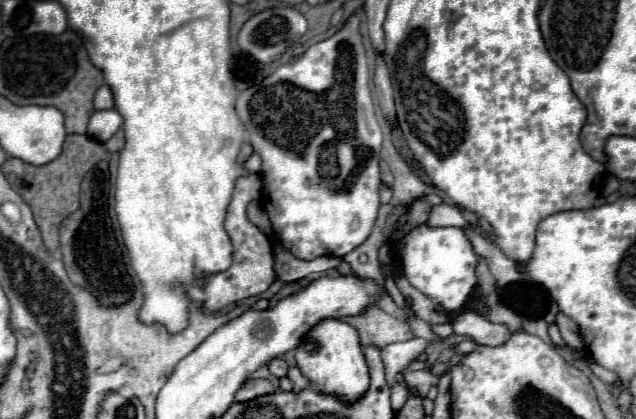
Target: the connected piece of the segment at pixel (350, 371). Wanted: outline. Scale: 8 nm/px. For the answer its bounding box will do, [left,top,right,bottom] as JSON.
[296,319,370,401]

